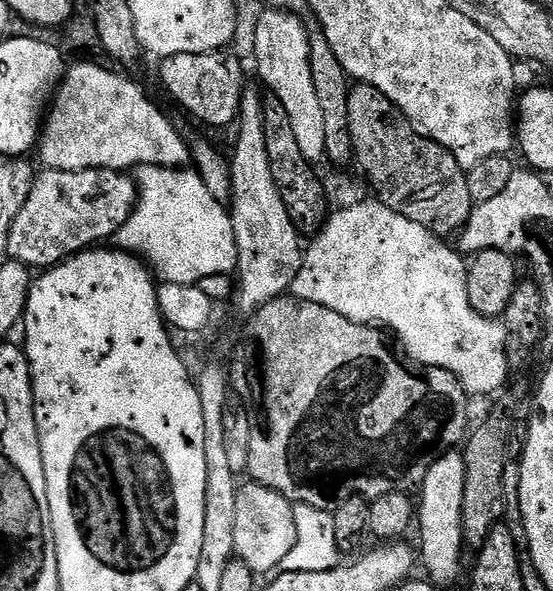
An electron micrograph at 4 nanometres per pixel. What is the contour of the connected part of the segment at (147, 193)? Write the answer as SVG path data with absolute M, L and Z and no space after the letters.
M142 164L134 173L133 179L139 190L139 201L135 203L129 222L125 222L119 231L117 244L122 251L142 258L160 281L169 284L202 285L207 282L203 280L223 276L226 272L234 273L238 269L239 251L230 211L225 207L224 201L213 198L213 194L205 190L205 182L201 182L198 172L186 167L162 168Z

